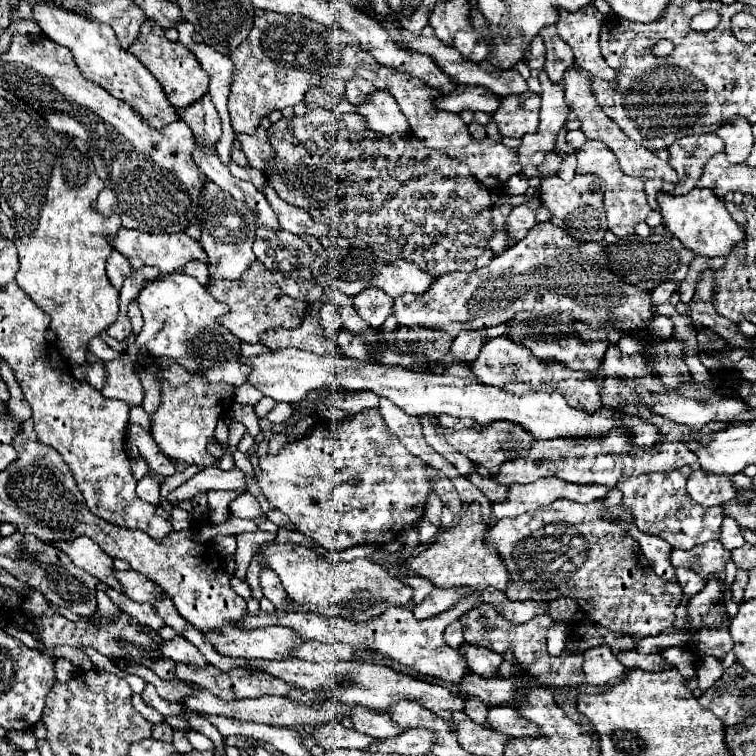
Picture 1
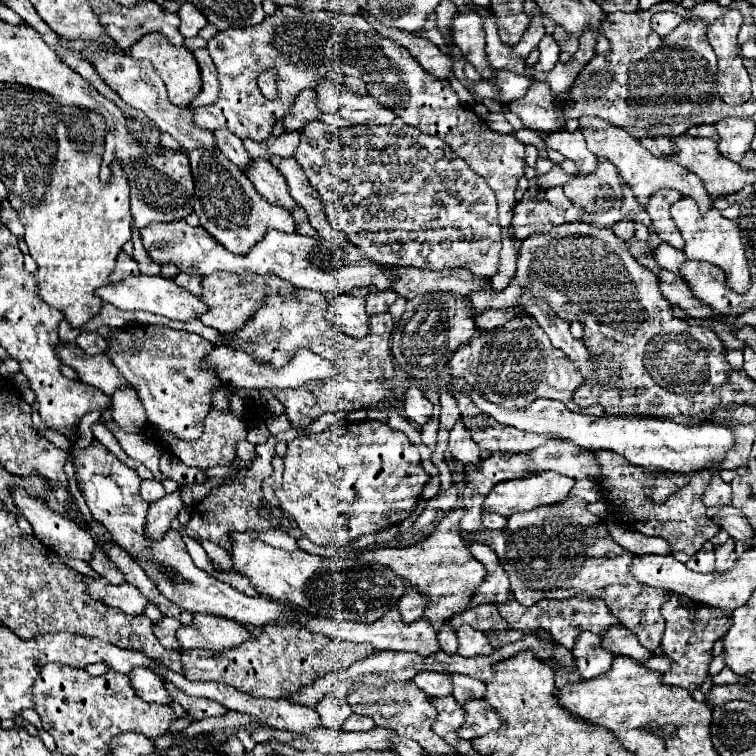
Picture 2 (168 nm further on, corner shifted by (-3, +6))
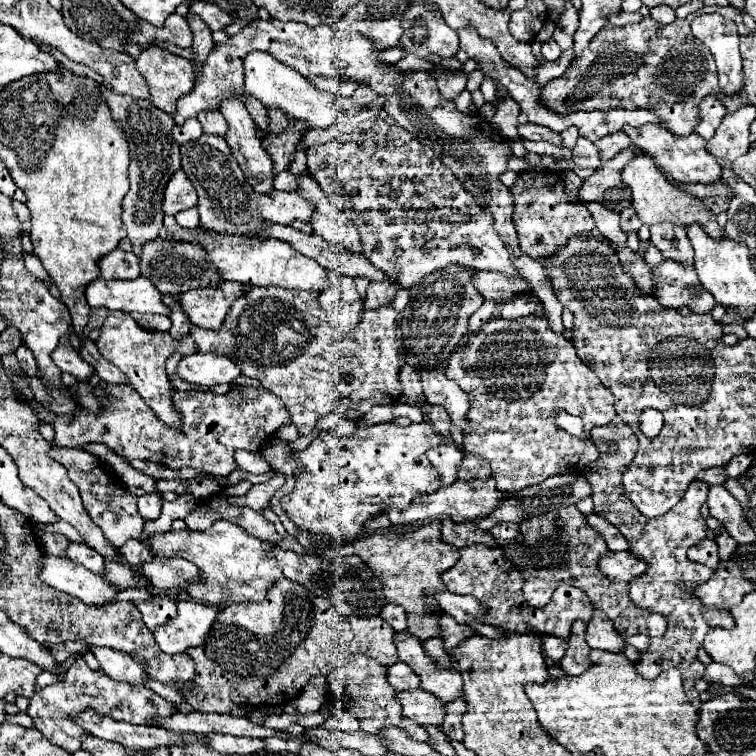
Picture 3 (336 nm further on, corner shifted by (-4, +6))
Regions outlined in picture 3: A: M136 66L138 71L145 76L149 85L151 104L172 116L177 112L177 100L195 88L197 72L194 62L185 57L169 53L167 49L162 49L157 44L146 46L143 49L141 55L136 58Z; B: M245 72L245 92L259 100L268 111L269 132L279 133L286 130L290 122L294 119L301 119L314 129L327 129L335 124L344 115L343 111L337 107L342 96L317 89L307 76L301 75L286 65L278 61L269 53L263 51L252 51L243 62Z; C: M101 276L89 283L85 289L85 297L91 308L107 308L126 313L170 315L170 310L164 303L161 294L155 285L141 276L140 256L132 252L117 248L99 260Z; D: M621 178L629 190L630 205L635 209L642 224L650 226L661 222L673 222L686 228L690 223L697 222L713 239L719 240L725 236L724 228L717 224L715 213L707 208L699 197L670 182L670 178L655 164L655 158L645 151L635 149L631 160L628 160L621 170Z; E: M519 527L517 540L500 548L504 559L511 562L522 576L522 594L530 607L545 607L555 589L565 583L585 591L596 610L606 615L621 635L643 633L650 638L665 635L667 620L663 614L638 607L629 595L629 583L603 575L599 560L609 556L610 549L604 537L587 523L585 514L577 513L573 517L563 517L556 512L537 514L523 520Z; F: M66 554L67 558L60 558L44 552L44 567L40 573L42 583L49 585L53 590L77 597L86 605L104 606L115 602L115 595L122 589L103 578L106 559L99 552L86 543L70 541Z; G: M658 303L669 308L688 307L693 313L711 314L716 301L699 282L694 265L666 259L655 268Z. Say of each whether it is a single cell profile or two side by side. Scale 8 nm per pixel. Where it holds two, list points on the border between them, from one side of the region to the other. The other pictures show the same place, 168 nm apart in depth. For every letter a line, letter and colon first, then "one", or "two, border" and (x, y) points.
A: one
B: two, border (267, 108), (279, 108), (294, 118)
C: two, border (140, 276), (130, 279), (105, 279), (100, 277)
D: one
E: one
F: two, border (67, 558), (85, 567), (102, 577)
G: one

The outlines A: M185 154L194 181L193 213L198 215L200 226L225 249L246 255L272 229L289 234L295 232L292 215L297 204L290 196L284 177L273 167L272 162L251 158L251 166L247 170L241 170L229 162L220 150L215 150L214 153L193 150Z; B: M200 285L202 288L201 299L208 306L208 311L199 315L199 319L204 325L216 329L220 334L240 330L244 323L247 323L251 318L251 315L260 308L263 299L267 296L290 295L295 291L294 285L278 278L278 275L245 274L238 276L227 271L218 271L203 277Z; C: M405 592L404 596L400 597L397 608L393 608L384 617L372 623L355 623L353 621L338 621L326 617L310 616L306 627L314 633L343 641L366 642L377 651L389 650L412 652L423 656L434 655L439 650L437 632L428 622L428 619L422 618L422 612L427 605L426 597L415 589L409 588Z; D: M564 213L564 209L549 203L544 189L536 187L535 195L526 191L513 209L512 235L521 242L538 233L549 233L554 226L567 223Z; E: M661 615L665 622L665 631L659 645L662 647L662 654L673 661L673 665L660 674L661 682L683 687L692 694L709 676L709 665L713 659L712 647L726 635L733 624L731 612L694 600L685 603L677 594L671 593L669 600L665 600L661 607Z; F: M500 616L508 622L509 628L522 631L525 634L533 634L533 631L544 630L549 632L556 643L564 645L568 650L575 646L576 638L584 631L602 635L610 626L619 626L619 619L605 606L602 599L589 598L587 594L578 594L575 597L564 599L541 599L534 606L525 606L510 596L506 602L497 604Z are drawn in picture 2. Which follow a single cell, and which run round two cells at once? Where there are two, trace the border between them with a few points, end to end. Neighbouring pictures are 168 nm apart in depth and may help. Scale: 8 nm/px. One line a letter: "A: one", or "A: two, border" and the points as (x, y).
A: two, border (244, 170), (243, 173), (260, 194), (273, 204), (283, 206), (292, 212)
B: one
C: two, border (397, 607), (397, 611), (404, 621), (411, 622), (421, 618)
D: one
E: one
F: one

